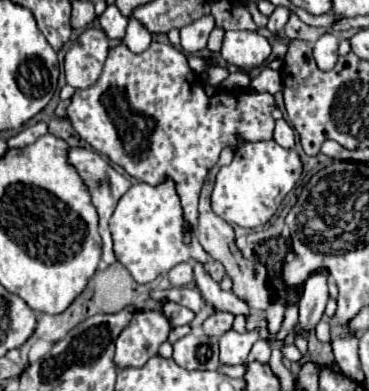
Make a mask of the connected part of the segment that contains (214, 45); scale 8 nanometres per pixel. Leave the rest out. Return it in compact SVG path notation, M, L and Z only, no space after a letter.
M215 27L215 29L211 31L211 35L209 35L209 43L207 43L207 49L209 49L211 53L217 53L217 51L221 49L221 41L223 41L223 29Z

